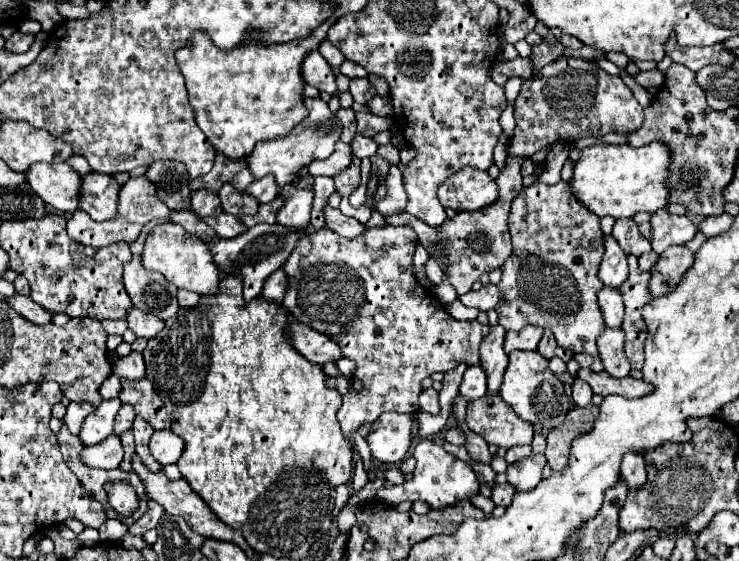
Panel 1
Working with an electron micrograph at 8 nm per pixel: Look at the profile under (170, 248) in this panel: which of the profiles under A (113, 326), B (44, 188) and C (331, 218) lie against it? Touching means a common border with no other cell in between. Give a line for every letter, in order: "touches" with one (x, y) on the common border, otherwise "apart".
A: apart
B: apart
C: apart

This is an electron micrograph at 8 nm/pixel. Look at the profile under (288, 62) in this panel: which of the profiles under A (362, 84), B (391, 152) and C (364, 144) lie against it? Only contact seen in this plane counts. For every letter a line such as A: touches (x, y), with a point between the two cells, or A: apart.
A: apart
B: apart
C: apart

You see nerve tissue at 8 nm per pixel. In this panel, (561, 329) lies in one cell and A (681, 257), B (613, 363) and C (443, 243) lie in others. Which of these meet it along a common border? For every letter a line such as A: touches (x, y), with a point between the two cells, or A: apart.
A: apart
B: touches (596, 340)
C: touches (509, 227)

